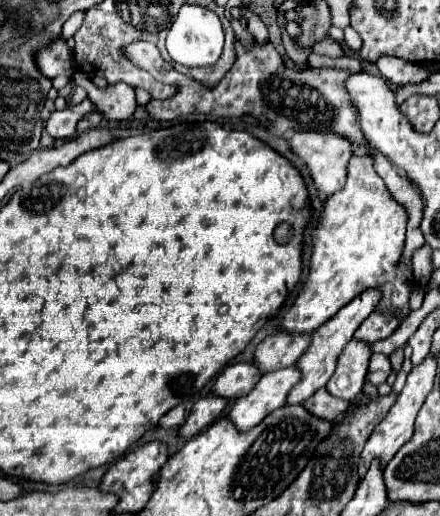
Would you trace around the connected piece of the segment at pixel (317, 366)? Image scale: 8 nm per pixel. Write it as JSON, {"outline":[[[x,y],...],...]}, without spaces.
{"outline":[[[373,288],[365,290],[363,294],[359,294],[359,298],[353,298],[347,306],[343,306],[343,308],[339,310],[339,314],[335,314],[335,318],[327,320],[319,330],[315,330],[313,342],[311,342],[309,350],[307,350],[307,352],[299,358],[299,362],[297,362],[297,366],[299,366],[299,370],[301,370],[303,376],[301,376],[299,384],[291,390],[291,394],[289,394],[289,398],[287,398],[287,404],[301,404],[301,402],[305,402],[311,394],[315,394],[315,390],[323,388],[323,386],[329,382],[329,378],[331,378],[333,372],[335,372],[337,358],[341,356],[343,348],[345,348],[347,342],[353,338],[353,334],[355,334],[355,330],[361,326],[361,322],[379,306],[381,296],[383,296],[383,294],[381,294],[379,290],[373,290]]]}

